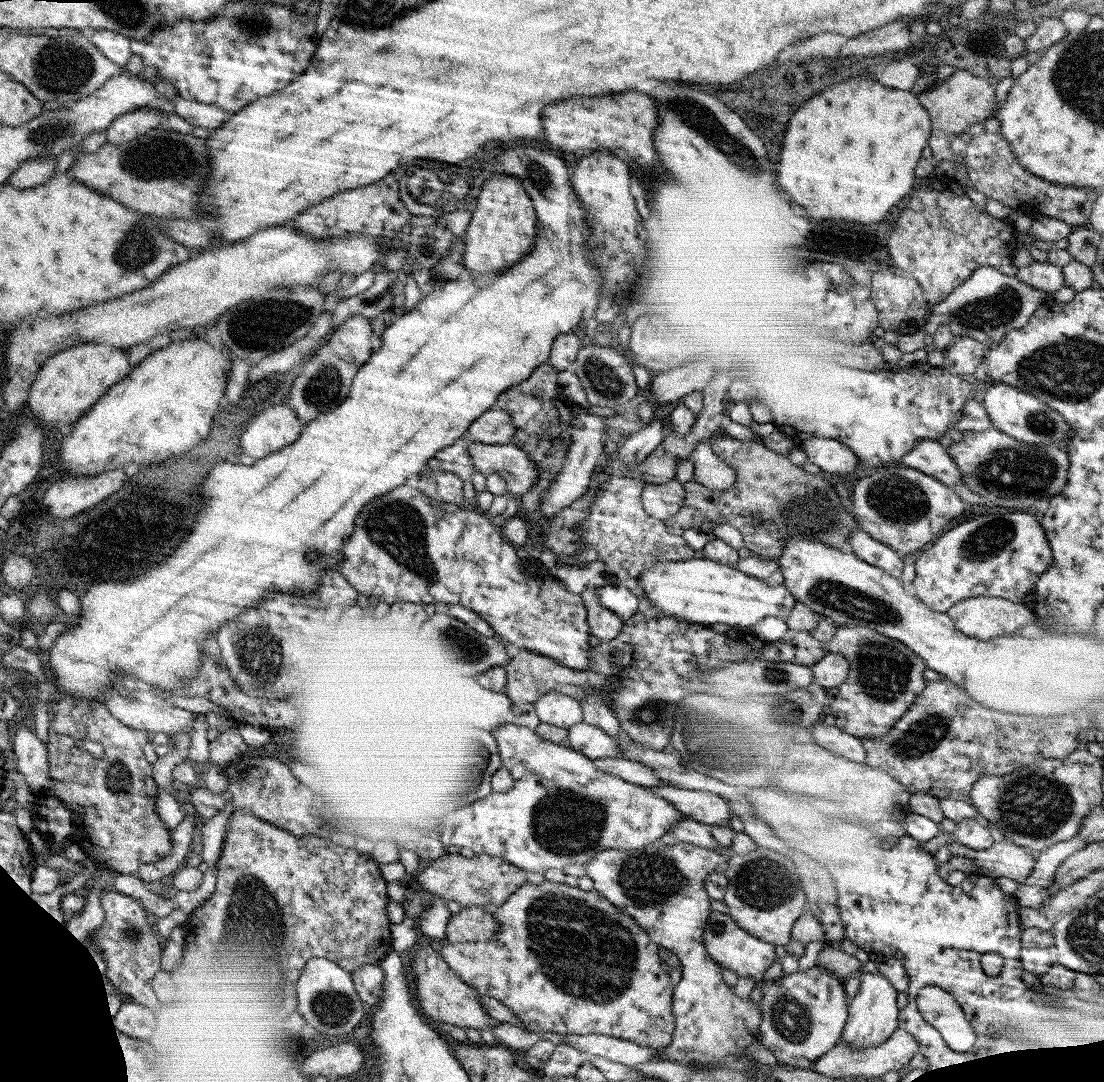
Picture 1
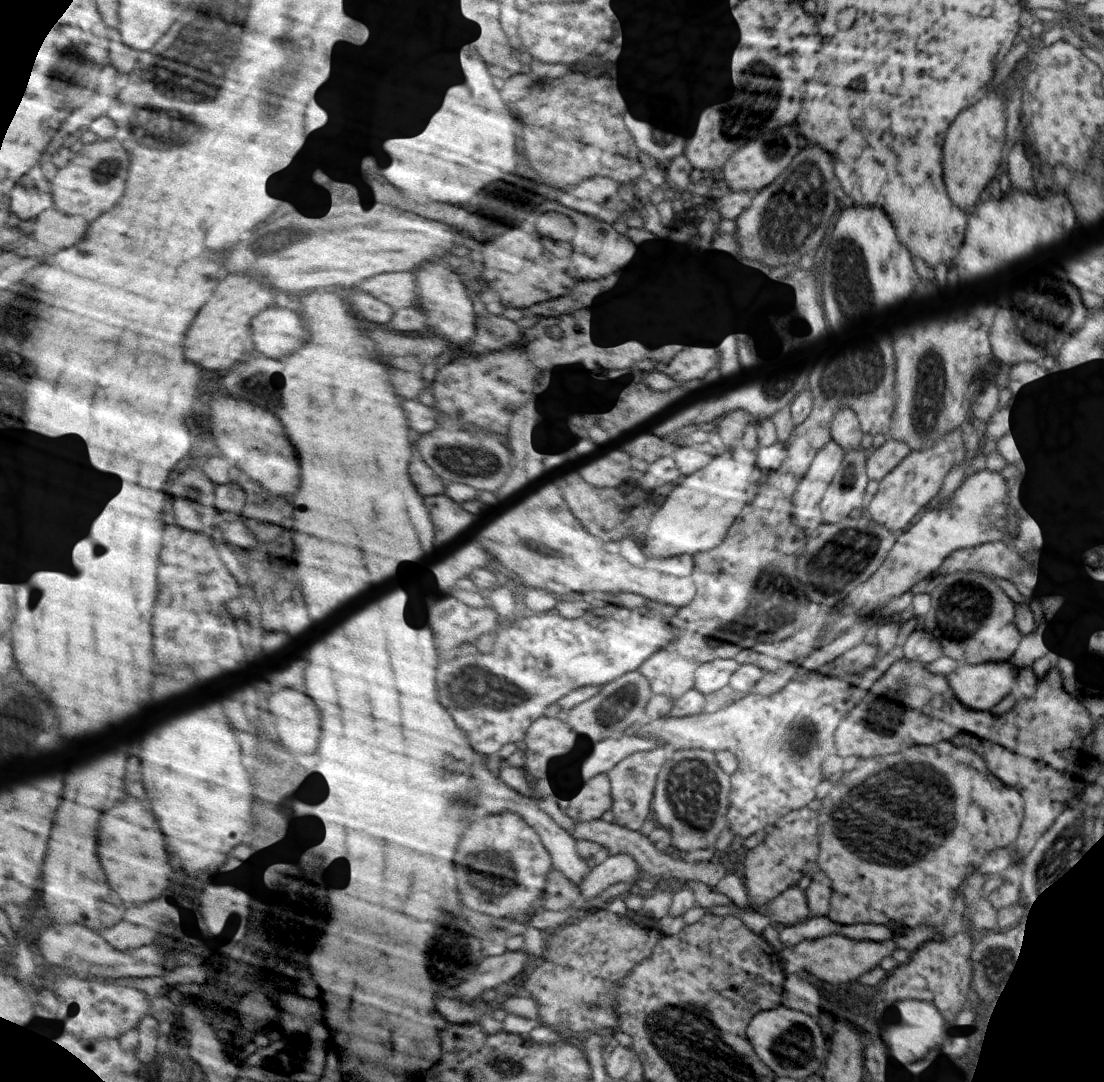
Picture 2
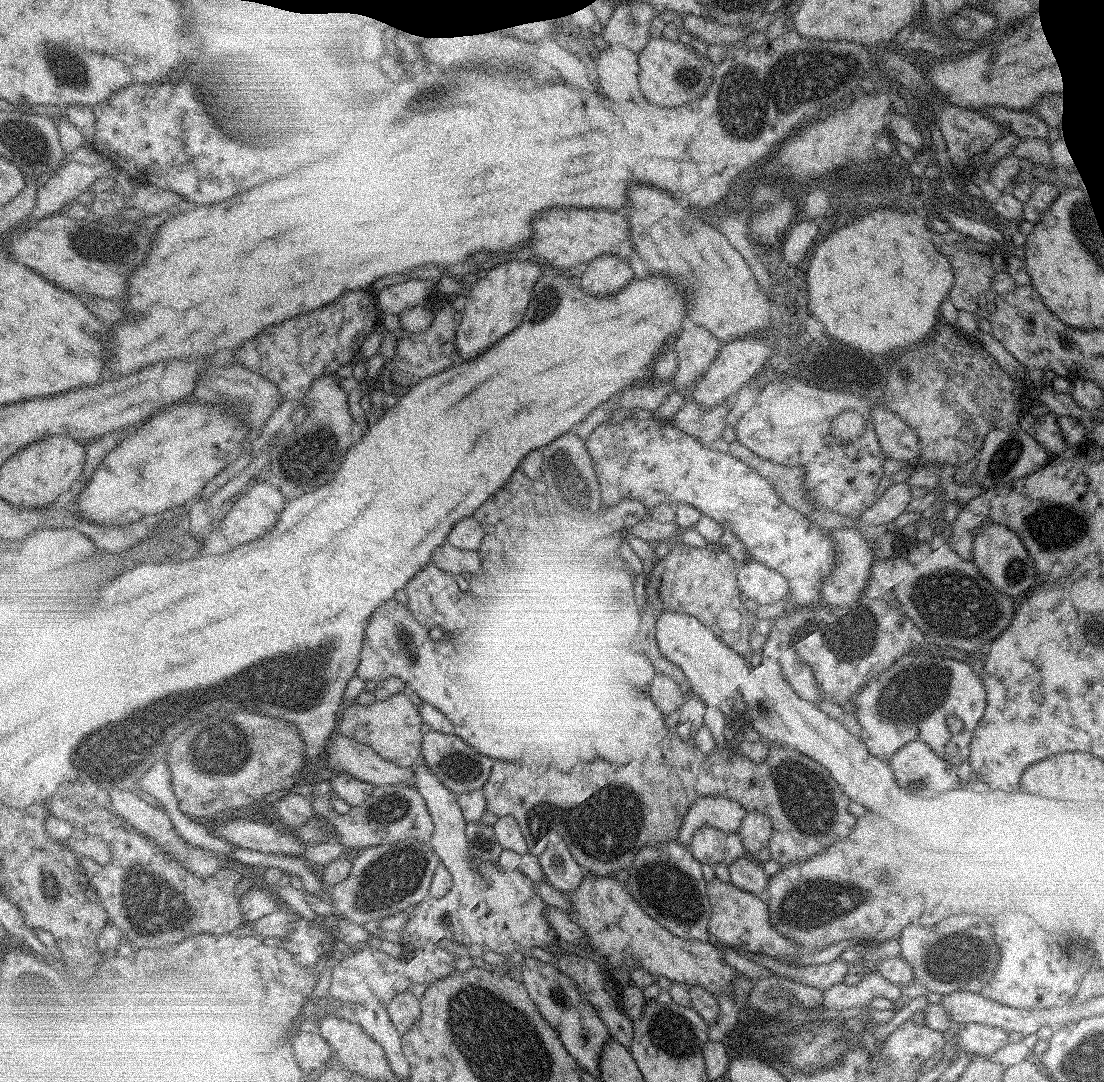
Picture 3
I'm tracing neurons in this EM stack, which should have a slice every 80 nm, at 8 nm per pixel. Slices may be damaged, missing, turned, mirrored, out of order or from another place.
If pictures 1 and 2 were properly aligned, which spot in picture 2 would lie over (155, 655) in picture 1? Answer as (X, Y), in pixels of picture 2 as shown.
(416, 953)

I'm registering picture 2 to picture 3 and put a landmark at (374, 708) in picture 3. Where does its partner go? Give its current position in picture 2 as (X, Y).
(523, 751)

